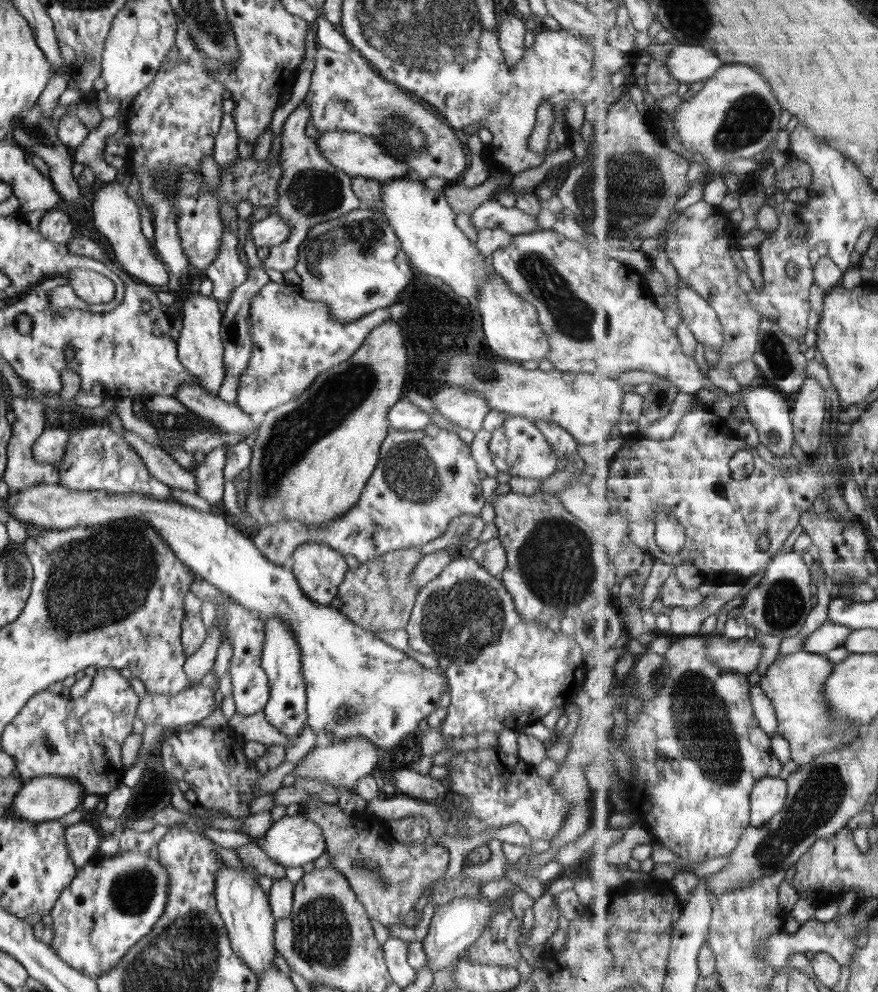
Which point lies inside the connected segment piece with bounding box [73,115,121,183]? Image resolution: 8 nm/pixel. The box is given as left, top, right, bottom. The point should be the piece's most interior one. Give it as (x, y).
(91, 152)

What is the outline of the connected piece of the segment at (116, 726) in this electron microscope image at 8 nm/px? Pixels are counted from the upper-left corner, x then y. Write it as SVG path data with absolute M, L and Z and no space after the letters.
M99 668L88 693L80 698L63 698L60 694L42 691L32 696L20 713L6 726L1 737L1 749L13 759L16 775L23 780L39 776L60 776L78 779L86 794L106 796L122 782L126 771L121 754L123 742L133 732L140 699L128 679L117 668Z

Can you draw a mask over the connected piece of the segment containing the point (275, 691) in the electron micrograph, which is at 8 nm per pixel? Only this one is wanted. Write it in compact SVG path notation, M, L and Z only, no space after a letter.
M268 617L264 623L264 650L262 651L262 668L266 672L270 686L270 701L262 712L266 720L281 734L297 739L308 721L307 690L302 675L300 645L292 627L280 617Z

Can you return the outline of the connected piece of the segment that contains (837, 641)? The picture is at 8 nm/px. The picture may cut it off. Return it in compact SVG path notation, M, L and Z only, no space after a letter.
M827 620L820 628L810 634L804 642L804 649L818 654L827 654L834 648L841 650L846 647L848 638L852 636L854 629L845 624L838 624Z

